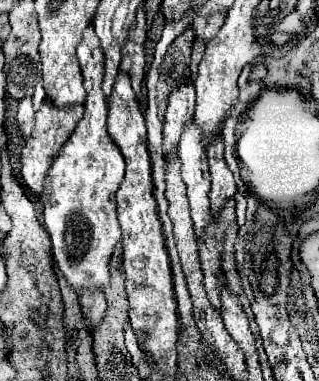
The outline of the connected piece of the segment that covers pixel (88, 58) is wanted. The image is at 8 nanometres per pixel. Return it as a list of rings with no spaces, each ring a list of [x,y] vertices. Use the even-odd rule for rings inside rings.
[[[92,25],[84,31],[82,43],[78,45],[78,59],[88,93],[84,117],[54,159],[40,199],[44,203],[44,229],[52,241],[54,261],[70,287],[80,295],[90,289],[102,291],[110,283],[108,263],[114,247],[122,241],[114,195],[124,179],[124,157],[106,131],[108,107],[100,87],[104,77],[104,53]]]

